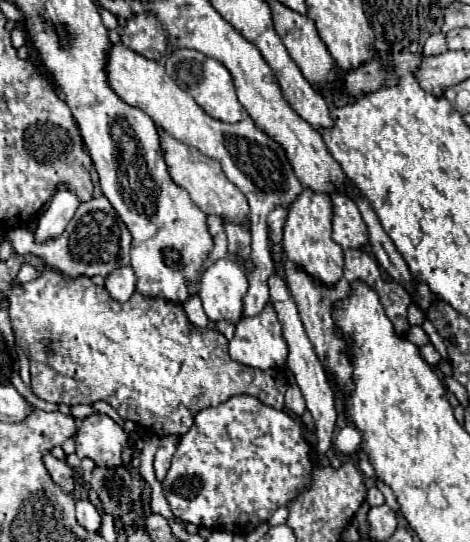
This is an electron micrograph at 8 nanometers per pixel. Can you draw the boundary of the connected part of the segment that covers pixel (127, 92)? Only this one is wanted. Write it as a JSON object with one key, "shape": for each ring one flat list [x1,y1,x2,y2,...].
{"shape":[[122,42,110,44,104,70,106,70,108,86,116,92,116,96,120,100,144,110,158,126,162,126,176,140,198,148,202,154,206,154,210,158,220,160,226,176,246,196,248,206,250,206,250,222,252,222,252,230,250,230,252,254,250,254,250,258,254,260,256,268,248,274,250,288,248,288,248,294,244,296,244,314,258,316,262,312,262,308,268,304,266,280,274,268,266,216,278,204,290,206,296,200,296,196,302,192,302,184,294,176,294,170,288,164,284,150,270,136,266,136,262,130,258,130,250,118,246,118,238,124,226,124,222,120,208,116,188,92,178,88,178,84,166,74,164,66,160,62,154,62,154,60,148,60,148,58,136,54,134,50,130,50]]}

